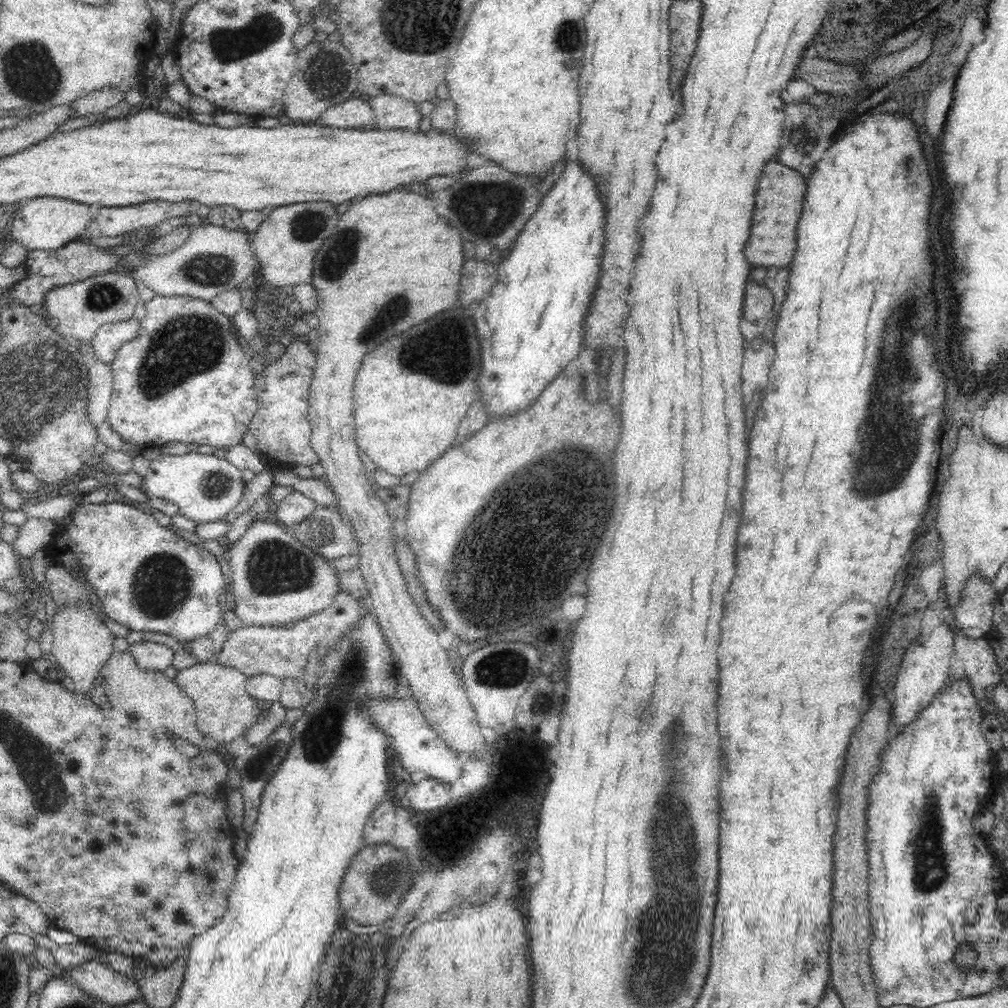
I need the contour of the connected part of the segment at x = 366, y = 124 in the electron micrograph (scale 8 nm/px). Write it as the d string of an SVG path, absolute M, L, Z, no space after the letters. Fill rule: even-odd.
M367 98L348 99L327 108L318 118L320 126L339 129L371 128L373 112Z

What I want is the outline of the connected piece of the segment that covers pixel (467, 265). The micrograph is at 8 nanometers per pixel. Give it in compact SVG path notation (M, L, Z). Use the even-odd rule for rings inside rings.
M478 258L466 260L462 268L462 282L458 298L464 304L479 303L487 298L497 280L497 267Z

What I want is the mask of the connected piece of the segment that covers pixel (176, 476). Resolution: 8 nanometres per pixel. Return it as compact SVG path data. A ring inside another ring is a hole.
M198 450L186 455L163 453L150 461L142 481L142 491L150 497L159 497L172 502L180 516L198 524L210 524L223 520L243 500L245 483L240 479L240 470L228 459L216 457L210 450Z

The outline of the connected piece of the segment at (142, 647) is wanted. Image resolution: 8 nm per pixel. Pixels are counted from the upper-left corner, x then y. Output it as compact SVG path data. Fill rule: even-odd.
M139 640L130 645L128 651L138 668L144 672L163 673L172 665L173 650L162 644Z

